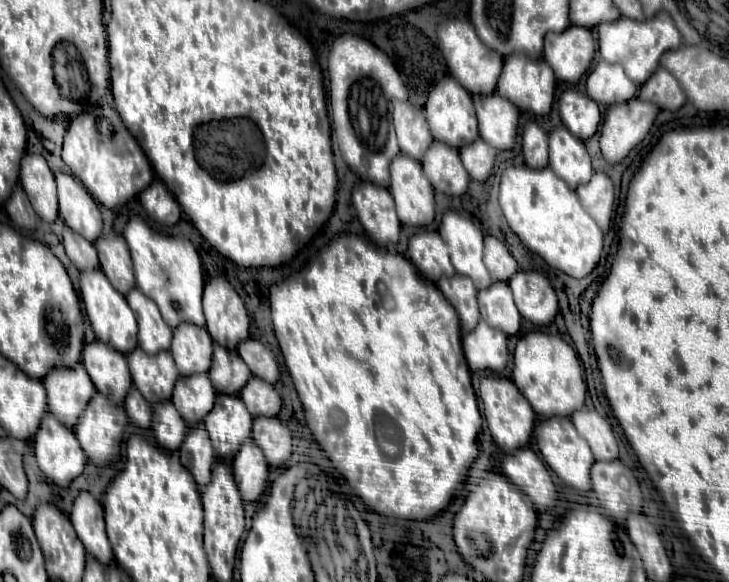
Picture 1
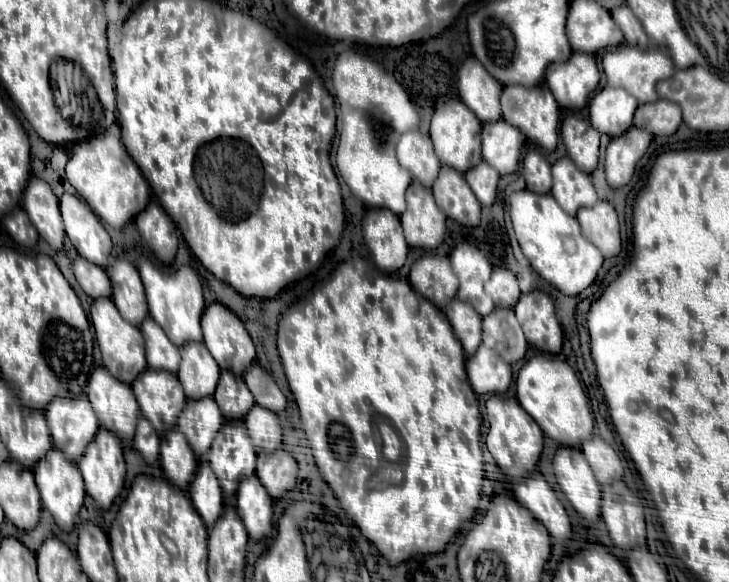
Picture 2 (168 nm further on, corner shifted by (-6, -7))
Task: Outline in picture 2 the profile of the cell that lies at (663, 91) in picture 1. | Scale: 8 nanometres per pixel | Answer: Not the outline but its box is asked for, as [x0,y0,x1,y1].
[634,99,682,137]

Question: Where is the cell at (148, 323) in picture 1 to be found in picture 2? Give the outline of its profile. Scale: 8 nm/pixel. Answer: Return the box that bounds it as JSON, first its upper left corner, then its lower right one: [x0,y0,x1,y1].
[140,317,180,373]

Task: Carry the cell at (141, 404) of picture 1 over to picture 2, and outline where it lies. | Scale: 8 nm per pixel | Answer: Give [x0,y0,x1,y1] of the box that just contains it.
[134,417,160,465]

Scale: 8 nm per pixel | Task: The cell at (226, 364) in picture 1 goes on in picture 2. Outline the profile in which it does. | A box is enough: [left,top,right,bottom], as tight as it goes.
[214,371,254,421]

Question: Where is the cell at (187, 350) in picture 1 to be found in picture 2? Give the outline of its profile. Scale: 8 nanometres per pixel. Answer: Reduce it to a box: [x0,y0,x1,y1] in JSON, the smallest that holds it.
[178,343,220,399]

